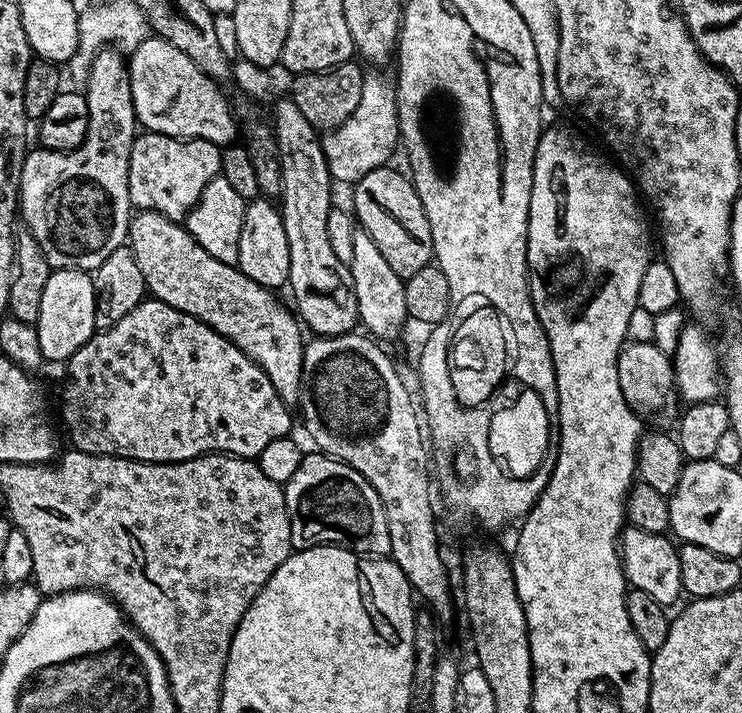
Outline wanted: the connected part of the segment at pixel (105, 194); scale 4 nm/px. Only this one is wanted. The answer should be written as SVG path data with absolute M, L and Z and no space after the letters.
M116 46L102 48L94 58L84 97L90 112L90 126L86 138L69 152L55 152L49 148L33 147L24 157L20 171L20 210L23 227L34 234L34 242L42 246L46 262L55 270L57 268L77 268L91 273L114 250L118 250L127 241L128 225L134 209L130 202L128 189L128 167L130 150L138 135L138 121L134 102L130 94L128 77L128 60Z

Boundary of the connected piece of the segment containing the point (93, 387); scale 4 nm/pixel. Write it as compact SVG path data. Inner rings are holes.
M155 298L140 301L126 318L114 322L114 326L101 328L85 342L81 348L66 361L68 381L64 384L64 424L68 427L68 436L72 439L71 447L78 452L89 452L95 456L121 456L127 460L147 460L150 464L170 464L178 460L192 460L195 456L205 454L227 454L256 458L270 442L289 435L293 430L292 416L288 413L289 405L274 390L270 378L253 362L234 342L230 342L222 334L218 334L206 322L186 314L182 310L174 310L174 306L166 306L166 302Z

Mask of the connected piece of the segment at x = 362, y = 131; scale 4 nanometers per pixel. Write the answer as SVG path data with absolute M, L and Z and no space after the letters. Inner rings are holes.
M384 88L378 94L378 105L365 100L350 118L338 128L331 129L324 138L324 153L327 156L327 168L333 181L355 184L370 170L387 165L399 143L399 124L396 116L395 95L391 89Z

